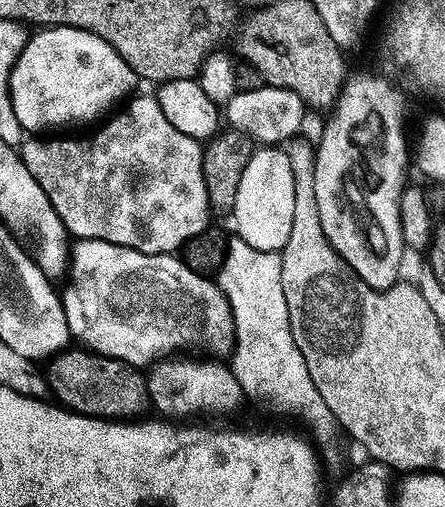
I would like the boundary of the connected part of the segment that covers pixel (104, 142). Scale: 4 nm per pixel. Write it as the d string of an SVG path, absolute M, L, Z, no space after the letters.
M153 93L142 94L139 98L131 97L122 107L122 111L115 116L111 122L106 122L95 134L90 134L87 138L54 138L52 140L40 140L38 136L30 140L25 139L20 147L20 153L24 160L28 172L32 173L40 188L44 189L44 194L52 202L57 215L64 223L67 233L75 239L91 238L92 240L104 240L112 244L120 244L124 248L132 248L136 252L148 252L149 254L172 254L181 251L189 238L196 236L200 231L207 229L211 225L212 211L208 204L208 188L204 184L204 164L202 163L203 143L192 136L184 136L180 128L176 128L164 116L160 108L157 97Z

